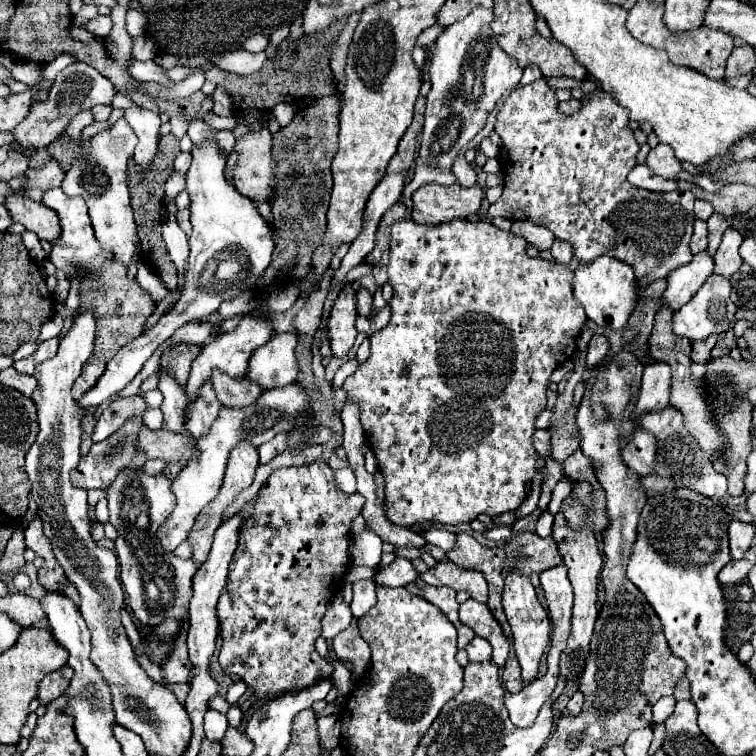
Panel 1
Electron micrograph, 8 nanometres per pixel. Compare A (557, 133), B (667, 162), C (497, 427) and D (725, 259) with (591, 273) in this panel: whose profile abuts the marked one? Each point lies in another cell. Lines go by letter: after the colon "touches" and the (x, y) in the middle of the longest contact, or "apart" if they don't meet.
A: touches (616, 259)
B: apart
C: touches (575, 298)
D: apart

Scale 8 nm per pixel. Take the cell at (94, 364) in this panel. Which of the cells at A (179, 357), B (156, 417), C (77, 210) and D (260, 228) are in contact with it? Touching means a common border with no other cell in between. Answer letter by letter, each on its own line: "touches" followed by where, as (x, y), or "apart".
A: apart
B: apart
C: touches (88, 270)
D: touches (105, 367)

